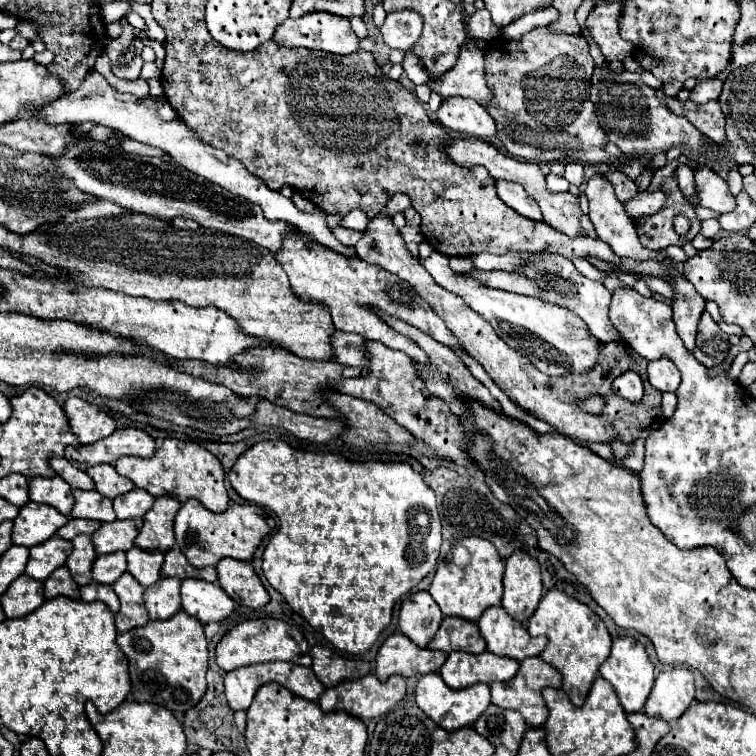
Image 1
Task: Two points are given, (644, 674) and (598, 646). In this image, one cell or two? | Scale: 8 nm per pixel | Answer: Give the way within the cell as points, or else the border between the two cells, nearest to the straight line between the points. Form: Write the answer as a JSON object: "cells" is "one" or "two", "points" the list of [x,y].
{"cells":"two","points":[[599,677],[600,666],[606,661],[606,658],[608,658],[608,656],[610,655],[613,639]]}

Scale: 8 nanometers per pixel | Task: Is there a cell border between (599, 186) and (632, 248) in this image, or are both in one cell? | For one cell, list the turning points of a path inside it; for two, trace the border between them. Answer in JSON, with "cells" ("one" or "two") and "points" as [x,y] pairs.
{"cells":"one","points":[[616,222]]}

